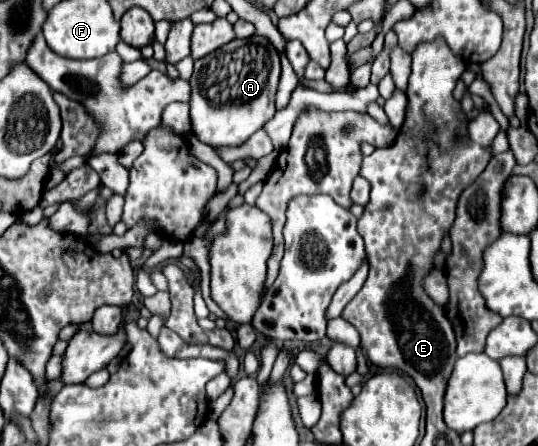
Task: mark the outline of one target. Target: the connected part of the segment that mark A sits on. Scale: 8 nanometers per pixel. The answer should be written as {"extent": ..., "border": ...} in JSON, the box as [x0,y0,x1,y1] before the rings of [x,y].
{"extent":[190,36,280,148],"border":[[[252,36],[248,40],[234,40],[226,46],[214,50],[214,54],[208,54],[194,62],[194,74],[190,78],[192,96],[190,96],[190,120],[192,120],[192,132],[194,136],[212,146],[212,148],[224,148],[224,146],[242,146],[256,130],[260,130],[274,114],[274,96],[280,82],[280,54],[276,48],[262,36]]]}

